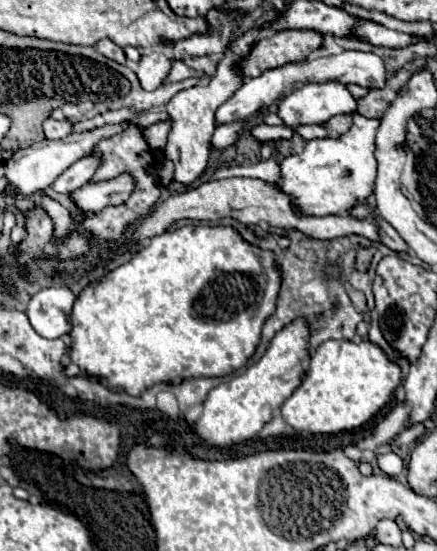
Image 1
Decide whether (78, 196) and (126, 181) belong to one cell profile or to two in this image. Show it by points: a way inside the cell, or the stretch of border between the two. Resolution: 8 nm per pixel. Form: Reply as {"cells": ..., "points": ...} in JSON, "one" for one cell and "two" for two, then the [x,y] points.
{"cells":"one","points":[[102,189]]}

